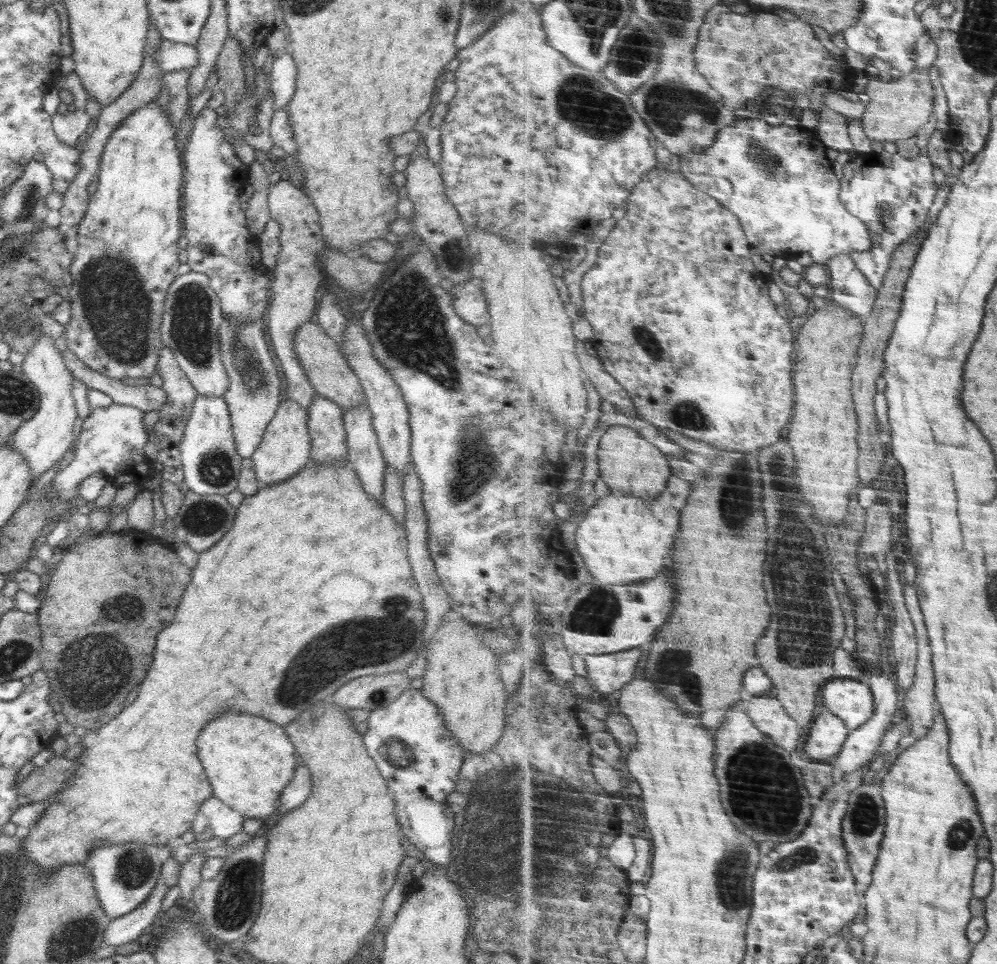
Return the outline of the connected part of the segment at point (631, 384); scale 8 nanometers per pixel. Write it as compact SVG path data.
M657 167L643 176L643 182L635 188L627 204L627 215L616 222L604 244L600 244L596 266L585 274L582 281L583 310L595 333L595 337L590 341L604 366L631 393L641 418L658 428L670 428L690 438L705 440L724 451L758 453L761 448L778 443L795 416L794 368L798 329L796 326L790 326L786 318L782 318L783 312L778 312L776 302L770 296L770 276L760 272L752 260L754 246L745 231L743 221L714 196L696 188L682 172Z

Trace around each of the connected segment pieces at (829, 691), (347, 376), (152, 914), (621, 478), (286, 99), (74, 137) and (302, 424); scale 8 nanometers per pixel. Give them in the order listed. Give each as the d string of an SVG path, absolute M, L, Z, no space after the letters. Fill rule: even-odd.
M840 678L824 687L825 708L843 718L852 732L876 712L873 688L865 679Z
M308 321L297 328L295 332L295 351L300 366L305 370L310 384L318 395L332 400L334 404L341 408L342 412L350 410L350 408L367 406L364 389L362 389L359 378L350 368L339 346L324 332L319 324Z
M160 880L147 901L128 915L112 919L108 923L102 935L102 946L117 947L134 942L156 919L162 907L162 901L168 893L166 884Z
M614 426L608 430L599 446L600 477L612 491L625 492L650 500L663 494L674 476L672 461L651 440L646 440L634 428Z
M289 53L279 55L270 70L270 89L274 96L274 110L286 110L296 90L296 63Z
M78 110L78 112L70 111L66 115L56 113L51 117L53 131L57 137L68 146L78 146L78 138L84 132L91 131L92 118L88 113Z
M292 400L281 401L274 418L266 428L262 442L251 457L260 486L267 487L299 474L310 464L310 448L306 411Z

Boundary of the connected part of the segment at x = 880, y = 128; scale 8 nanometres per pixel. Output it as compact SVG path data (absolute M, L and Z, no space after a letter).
M931 69L916 70L912 74L896 74L894 79L883 82L882 78L870 77L870 84L867 94L871 97L867 105L866 114L861 118L865 134L873 141L897 142L908 140L918 136L921 129L930 123L930 118L934 115L934 104L936 104L936 91L934 80L931 79Z

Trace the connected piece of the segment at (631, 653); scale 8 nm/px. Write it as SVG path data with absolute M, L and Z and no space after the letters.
M636 647L624 652L588 655L584 659L589 678L602 693L611 695L635 679L636 670L643 666L642 656L644 650Z

